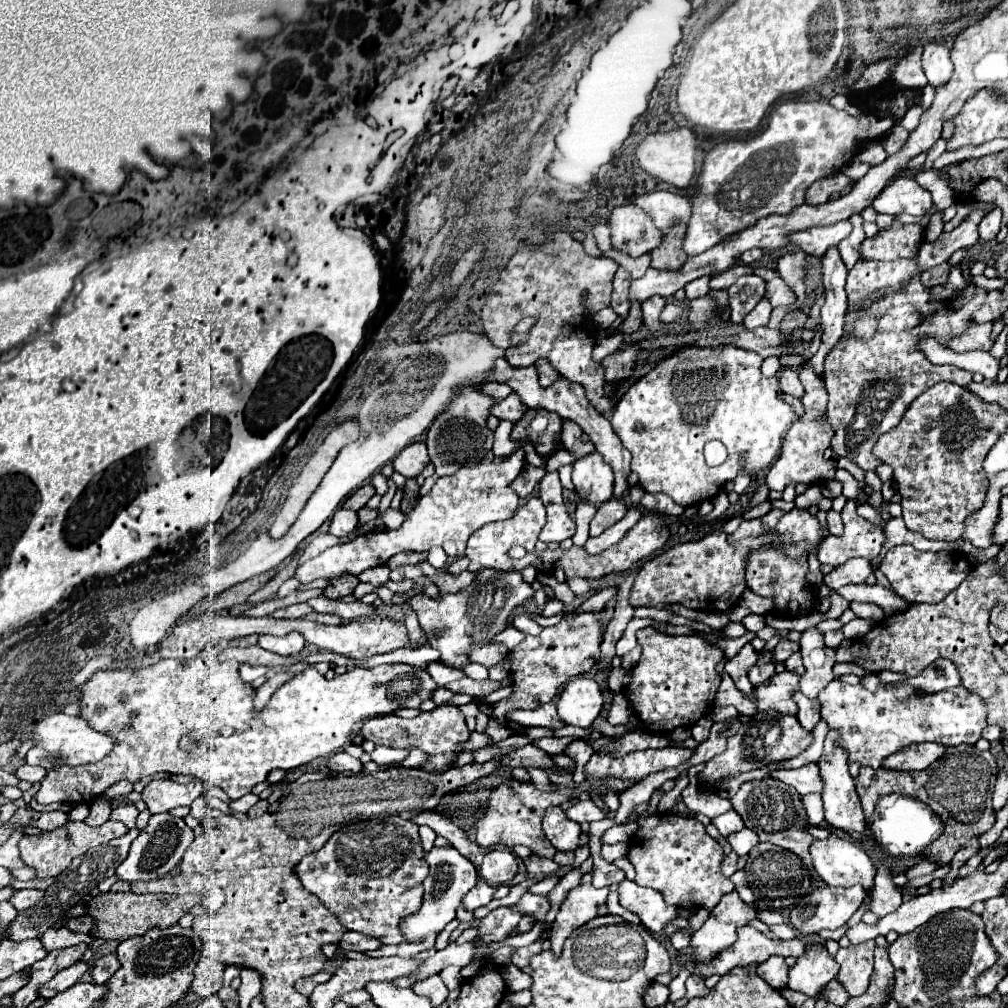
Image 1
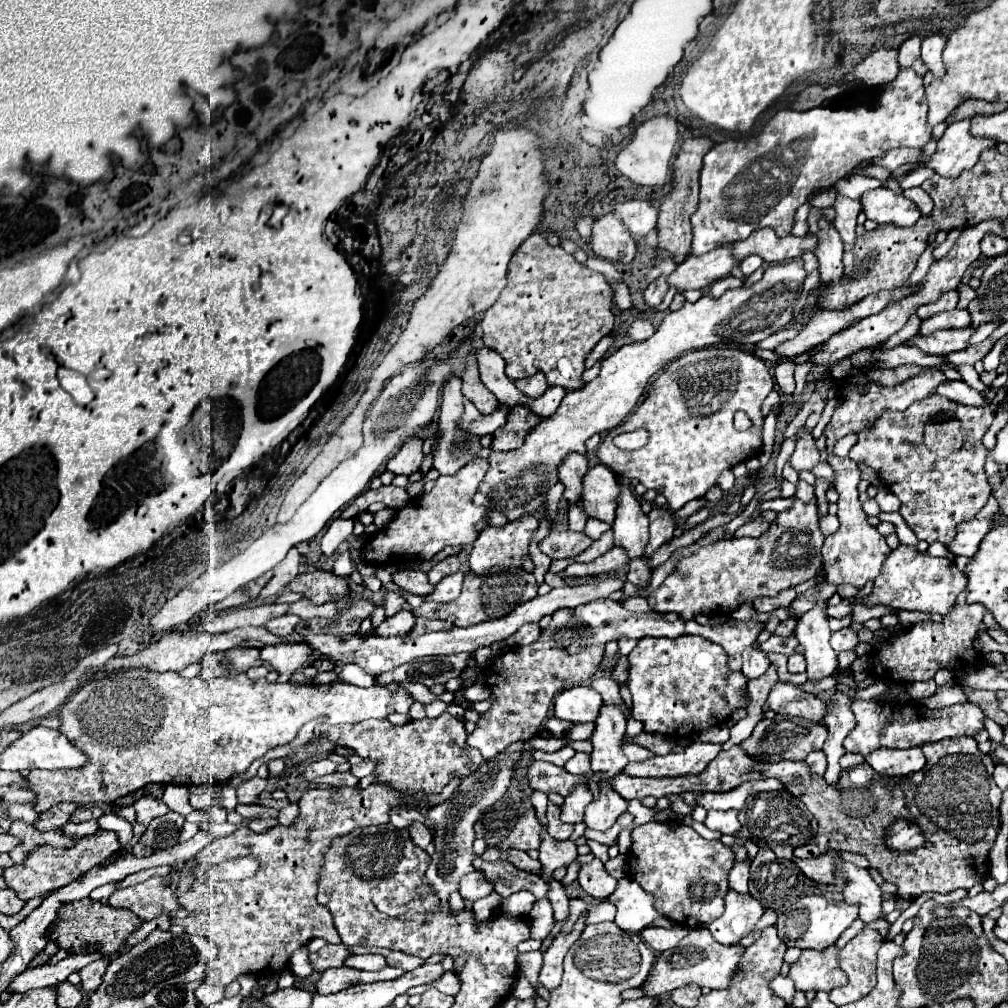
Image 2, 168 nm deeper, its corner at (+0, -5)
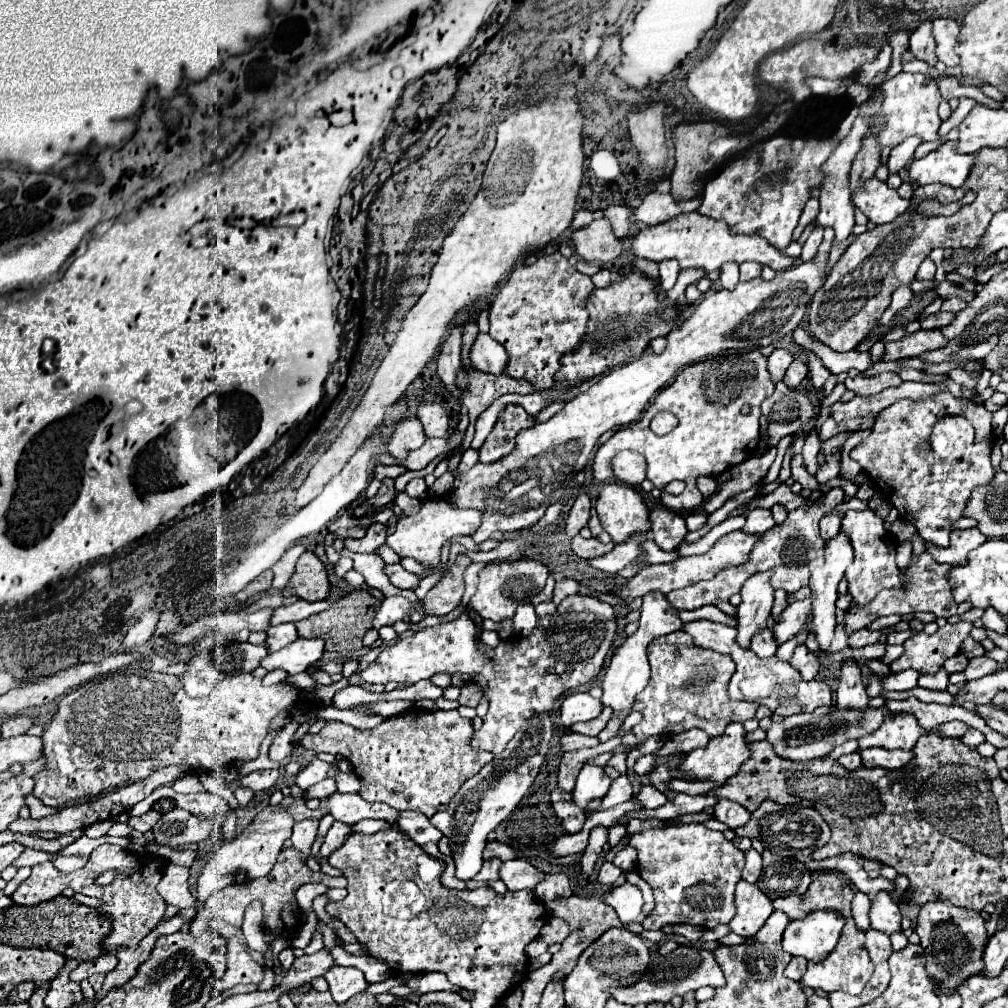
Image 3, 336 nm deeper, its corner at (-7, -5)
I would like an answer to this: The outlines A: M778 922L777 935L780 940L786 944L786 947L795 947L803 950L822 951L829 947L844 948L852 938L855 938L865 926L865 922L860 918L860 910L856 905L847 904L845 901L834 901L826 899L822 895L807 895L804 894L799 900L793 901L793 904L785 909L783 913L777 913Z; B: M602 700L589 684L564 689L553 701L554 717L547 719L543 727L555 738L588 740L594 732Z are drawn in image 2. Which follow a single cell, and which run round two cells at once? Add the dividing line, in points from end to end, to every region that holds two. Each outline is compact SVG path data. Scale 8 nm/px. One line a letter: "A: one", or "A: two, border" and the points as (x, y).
A: two, border (859, 918), (835, 940), (834, 945)
B: two, border (554, 717), (572, 722), (594, 723)

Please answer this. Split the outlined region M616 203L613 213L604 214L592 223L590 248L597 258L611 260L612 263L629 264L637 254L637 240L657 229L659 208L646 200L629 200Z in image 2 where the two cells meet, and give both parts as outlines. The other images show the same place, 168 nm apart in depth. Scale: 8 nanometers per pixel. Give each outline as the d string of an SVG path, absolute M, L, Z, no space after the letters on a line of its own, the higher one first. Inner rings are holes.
M629 200L630 202L616 203L613 214L623 220L635 240L643 239L649 232L657 229L659 208L646 200Z
M609 213L592 223L590 248L597 258L629 264L637 254L637 240L624 227L623 220Z

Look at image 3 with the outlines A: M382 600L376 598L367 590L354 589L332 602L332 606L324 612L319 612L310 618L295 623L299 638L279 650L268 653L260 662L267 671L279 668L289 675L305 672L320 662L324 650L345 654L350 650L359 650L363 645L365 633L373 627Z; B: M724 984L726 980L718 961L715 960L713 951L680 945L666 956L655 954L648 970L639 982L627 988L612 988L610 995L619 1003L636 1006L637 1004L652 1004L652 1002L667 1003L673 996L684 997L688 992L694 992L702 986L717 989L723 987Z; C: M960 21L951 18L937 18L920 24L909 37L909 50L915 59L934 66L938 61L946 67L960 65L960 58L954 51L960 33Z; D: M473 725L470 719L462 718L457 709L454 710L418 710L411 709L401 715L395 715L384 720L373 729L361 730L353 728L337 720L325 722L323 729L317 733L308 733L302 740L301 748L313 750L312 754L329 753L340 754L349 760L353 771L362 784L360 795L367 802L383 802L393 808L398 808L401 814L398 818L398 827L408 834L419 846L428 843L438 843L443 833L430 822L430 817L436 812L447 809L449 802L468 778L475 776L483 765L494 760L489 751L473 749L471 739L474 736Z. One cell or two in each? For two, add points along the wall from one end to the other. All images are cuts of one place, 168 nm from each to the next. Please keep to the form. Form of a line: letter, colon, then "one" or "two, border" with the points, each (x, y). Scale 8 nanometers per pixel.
A: two, border (299, 637), (319, 637), (323, 641), (324, 649)
B: one
C: two, border (932, 21), (931, 34), (935, 44), (933, 51), (938, 60)
D: two, border (401, 812), (403, 810), (418, 811), (429, 818)

